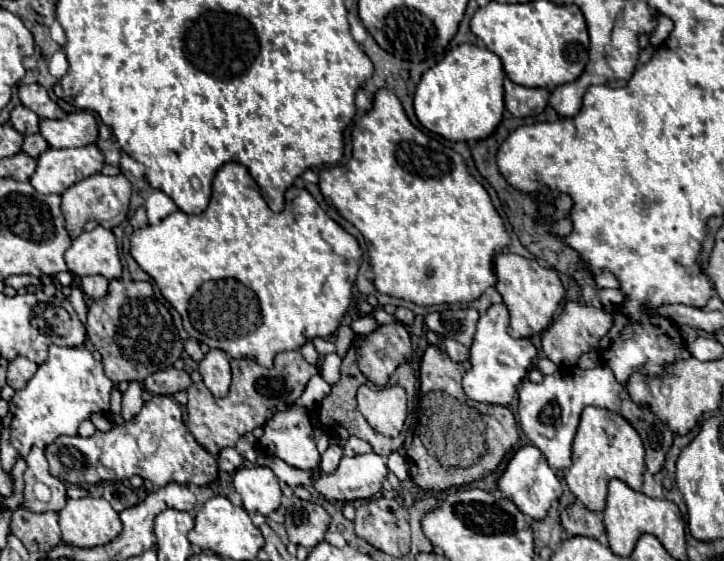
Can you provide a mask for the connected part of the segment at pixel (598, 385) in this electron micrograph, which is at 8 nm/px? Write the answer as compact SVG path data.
M604 365L594 369L566 367L558 369L552 375L546 375L542 383L532 383L530 379L522 379L518 387L518 421L524 435L532 441L534 447L542 451L548 465L552 469L570 467L572 439L576 435L576 427L580 421L580 413L586 405L618 411L618 401L624 397L624 387L616 383L612 371Z

